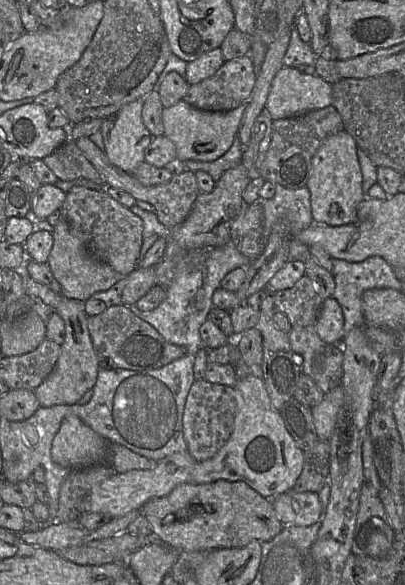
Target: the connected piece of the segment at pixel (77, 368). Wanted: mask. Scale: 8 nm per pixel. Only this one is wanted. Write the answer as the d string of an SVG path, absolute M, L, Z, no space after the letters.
M62 296L54 311L64 321L65 339L61 345L61 351L52 372L34 390L42 407L73 405L77 403L85 392L92 390L99 370L99 358L93 348L88 330L88 315L85 311L84 302Z

